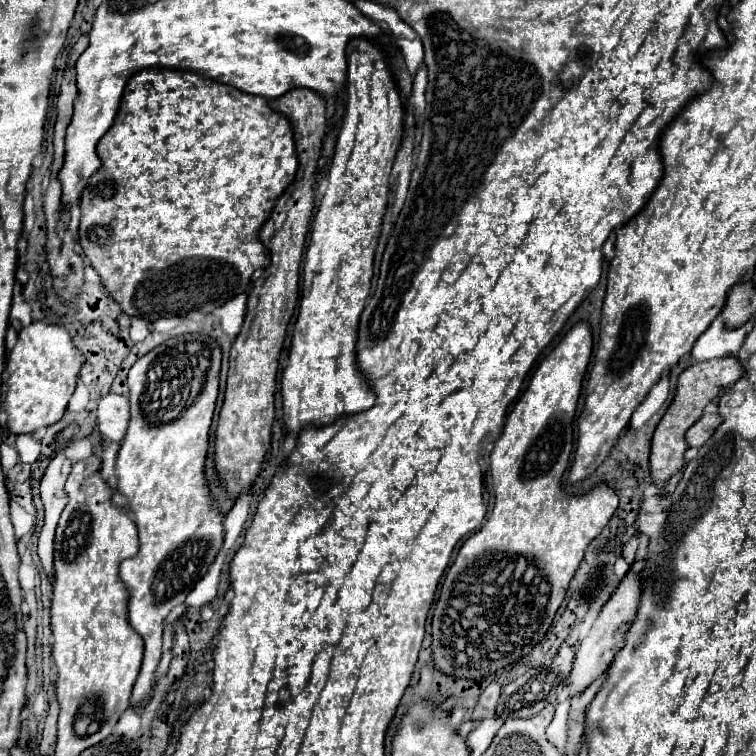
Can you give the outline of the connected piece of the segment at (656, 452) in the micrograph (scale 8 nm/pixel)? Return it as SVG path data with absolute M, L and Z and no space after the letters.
M726 355L726 357L694 363L686 371L682 371L682 375L678 379L678 385L676 385L676 395L674 395L670 407L666 409L666 413L664 413L662 421L658 423L658 427L654 431L654 437L652 437L650 469L652 469L652 479L654 479L654 483L658 487L666 479L670 479L684 465L684 451L688 449L688 445L684 441L684 433L688 431L688 427L692 427L692 423L696 423L702 417L704 407L714 397L724 393L740 377L742 377L742 365L740 365L738 357L734 357L734 355Z

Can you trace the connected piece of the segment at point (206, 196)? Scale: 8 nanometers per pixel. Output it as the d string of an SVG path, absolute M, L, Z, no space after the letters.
M172 69L140 71L126 85L114 125L98 141L98 157L102 159L102 167L98 169L98 173L90 177L82 193L82 219L84 221L78 233L82 235L82 249L84 249L84 255L88 257L88 263L98 271L104 287L120 303L126 315L154 321L156 317L172 317L172 315L184 317L190 311L212 313L214 309L222 307L228 299L234 299L236 295L248 291L252 283L252 275L268 267L268 253L258 237L258 231L270 215L268 201L278 199L294 181L294 175L298 169L298 157L296 157L294 131L292 131L290 121L278 111L270 109L264 97L242 93L234 87L228 87L224 83L218 83L208 77L188 73L188 71L172 71Z

